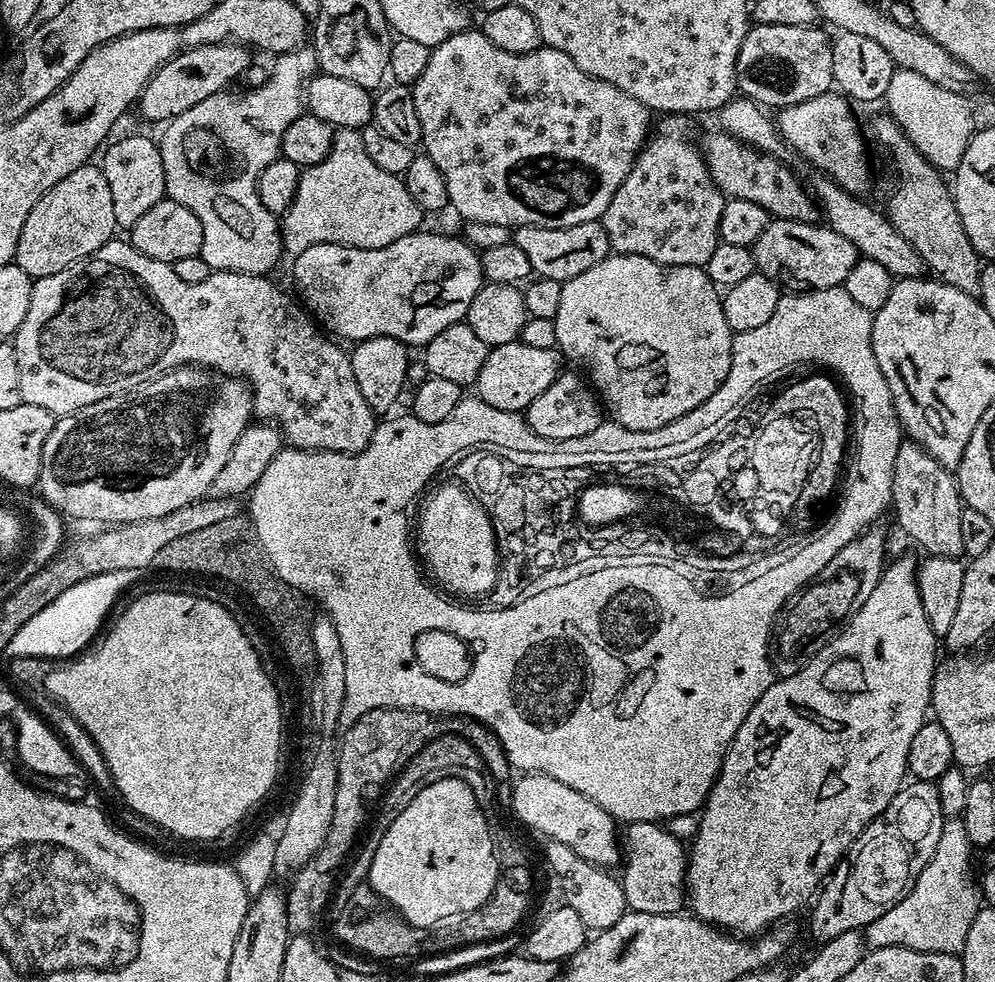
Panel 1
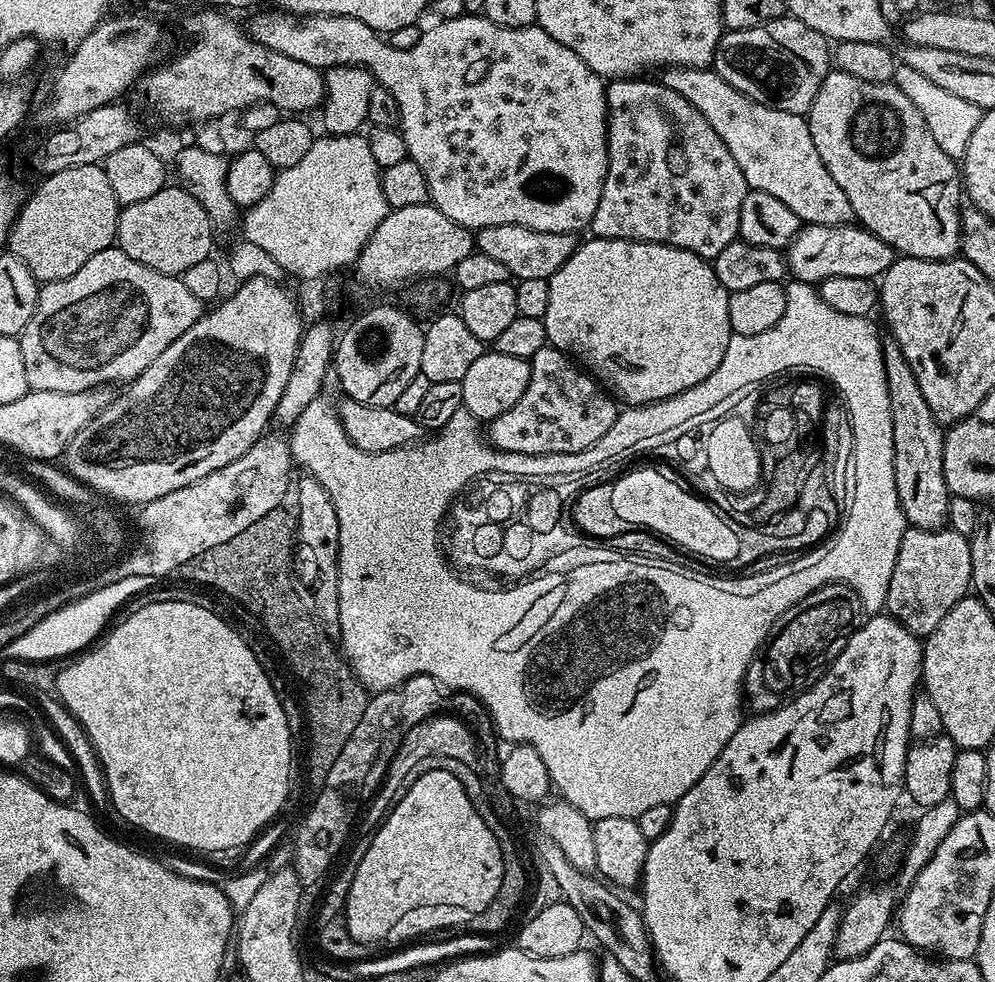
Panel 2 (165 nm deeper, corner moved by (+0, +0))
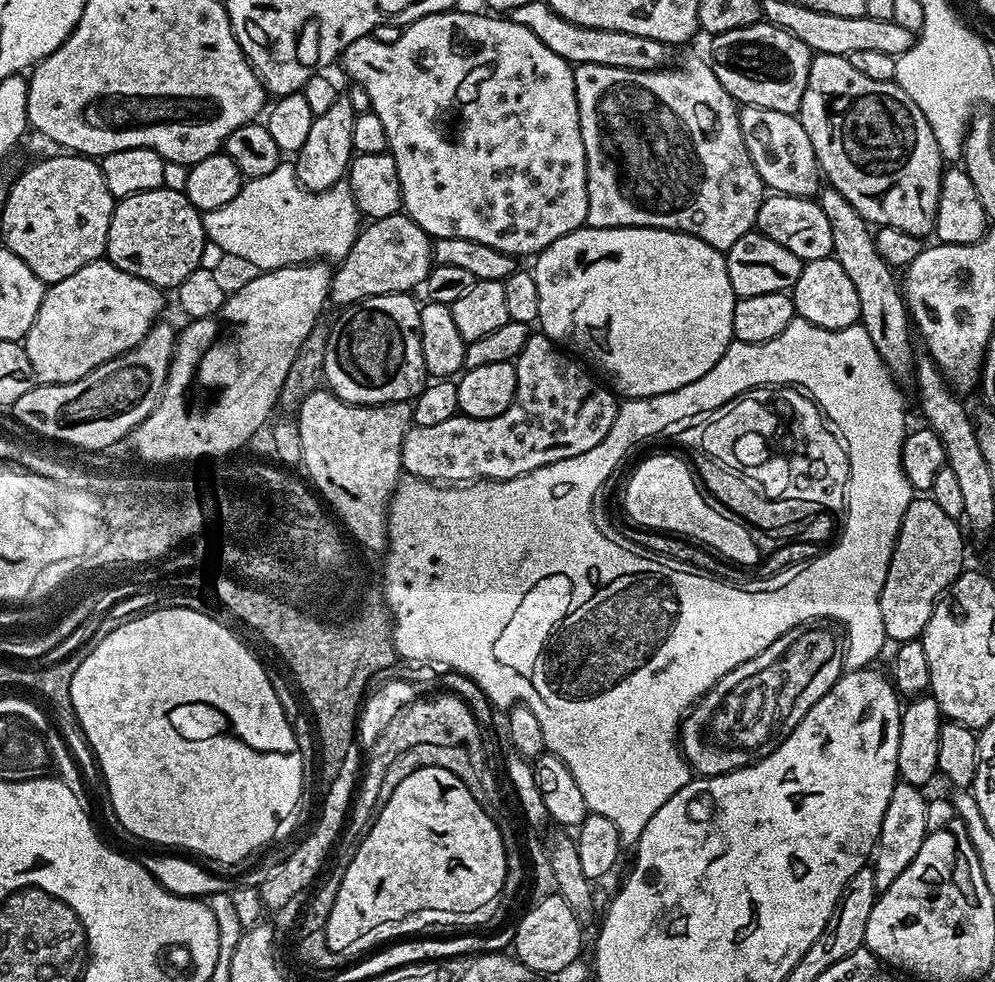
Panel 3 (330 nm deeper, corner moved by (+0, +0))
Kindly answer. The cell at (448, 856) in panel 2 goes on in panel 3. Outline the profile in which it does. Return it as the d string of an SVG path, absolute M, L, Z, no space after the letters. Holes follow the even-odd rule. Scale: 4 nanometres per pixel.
M438 766L414 770L414 774L406 774L406 778L402 778L402 782L398 782L398 786L394 786L394 790L377 812L376 819L368 827L361 845L358 846L357 853L350 861L350 866L346 867L346 872L342 875L342 882L338 886L338 894L334 898L334 906L330 906L330 914L323 926L326 942L329 943L330 950L333 948L358 948L362 954L367 953L368 950L364 947L364 928L372 928L372 924L376 924L376 920L392 920L392 916L400 916L400 912L408 912L408 908L446 910L447 913L454 914L457 918L464 918L471 912L486 907L496 895L499 897L503 893L507 873L504 836L498 830L492 816L486 814L486 810L482 810L482 806L476 801L474 794L470 794L470 790L466 790L464 783L458 778L454 778L454 774L450 774L450 770L442 770Z

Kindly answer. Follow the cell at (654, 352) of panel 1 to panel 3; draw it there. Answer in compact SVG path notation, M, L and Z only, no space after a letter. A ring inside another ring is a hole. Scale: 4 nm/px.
M587 226L579 228L558 238L558 242L550 242L550 246L546 246L535 257L536 265L531 265L534 286L538 286L539 331L551 338L557 346L563 346L569 353L579 357L585 365L595 369L607 381L612 391L621 397L637 400L650 398L654 394L670 394L670 390L682 390L682 386L690 386L690 382L702 378L706 370L714 370L714 362L718 362L718 358L726 354L734 339L732 327L734 306L738 297L730 286L730 274L726 274L724 258L725 253L702 242L702 238L694 238L685 232L661 228L589 228Z

